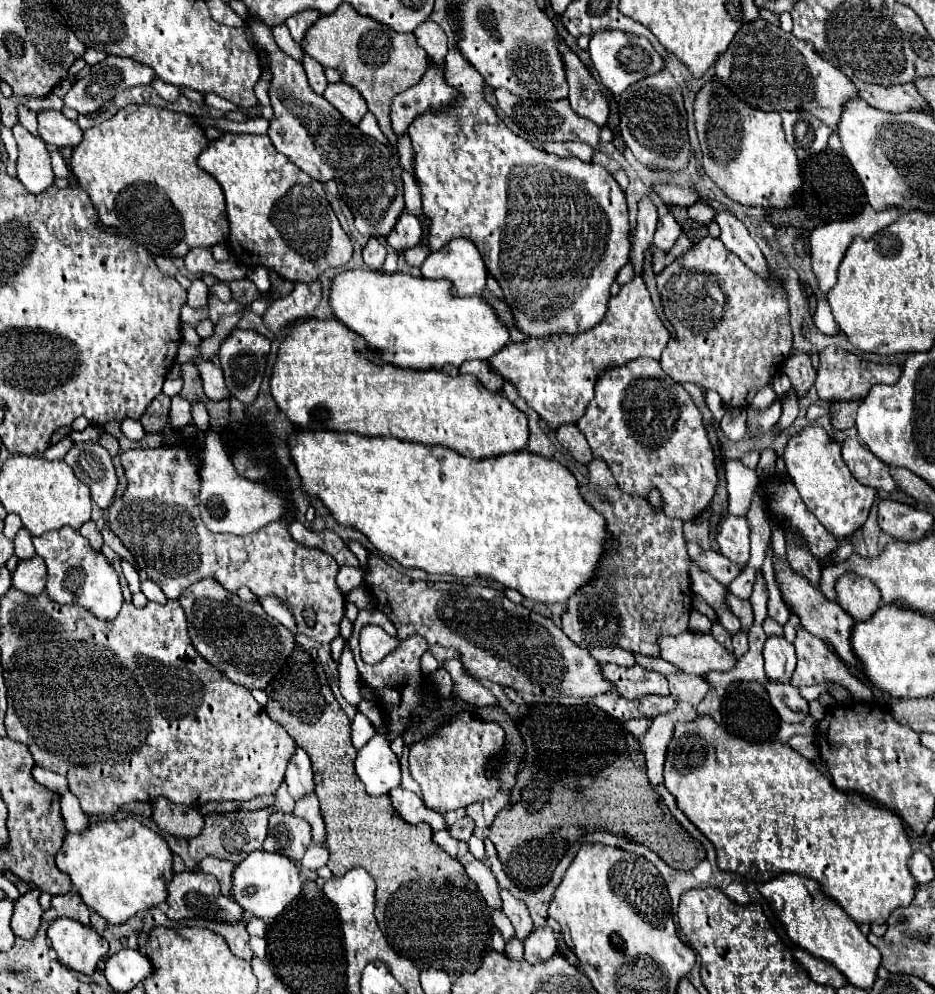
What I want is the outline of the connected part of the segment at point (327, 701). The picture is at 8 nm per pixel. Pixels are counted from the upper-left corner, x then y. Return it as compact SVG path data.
M296 649L292 657L286 661L278 677L266 687L270 697L266 705L266 713L286 729L286 733L310 755L314 781L316 781L316 795L320 799L322 817L326 825L326 843L330 849L328 867L334 876L341 877L354 867L364 867L378 885L376 891L376 919L380 923L382 933L386 933L386 941L390 943L396 953L410 959L418 969L440 969L448 971L450 975L456 973L474 973L488 953L492 941L492 917L480 891L476 889L474 881L464 873L460 861L444 853L436 843L432 843L432 829L428 825L410 825L404 823L402 817L392 809L388 795L384 797L370 797L364 791L364 783L356 777L354 759L356 749L350 741L350 721L346 713L340 709L338 701L334 699L328 679L324 675L324 667L314 661L302 649Z

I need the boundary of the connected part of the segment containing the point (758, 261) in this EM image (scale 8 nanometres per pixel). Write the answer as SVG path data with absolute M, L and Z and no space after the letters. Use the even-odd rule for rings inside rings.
M718 211L716 223L720 225L720 231L722 231L720 233L720 241L728 249L732 249L762 279L772 279L768 263L766 263L766 259L764 259L758 243L750 237L746 225L740 219L736 219L734 215L724 213L724 211Z

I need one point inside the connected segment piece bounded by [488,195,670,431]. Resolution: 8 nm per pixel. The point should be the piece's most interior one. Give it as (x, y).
(556, 376)

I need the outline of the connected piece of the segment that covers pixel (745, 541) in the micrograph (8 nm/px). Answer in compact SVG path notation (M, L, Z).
M728 517L722 523L722 531L718 533L718 545L722 555L726 555L732 563L746 565L750 559L750 529L744 517Z

